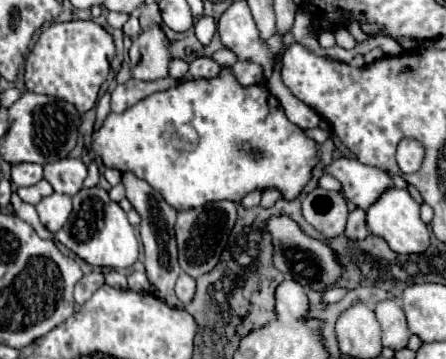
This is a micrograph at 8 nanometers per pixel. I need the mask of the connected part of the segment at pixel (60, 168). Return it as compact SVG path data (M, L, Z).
M63 158L59 162L51 162L45 164L45 180L55 188L55 192L59 194L67 194L73 196L83 188L83 180L87 178L87 166L79 160L79 158Z

